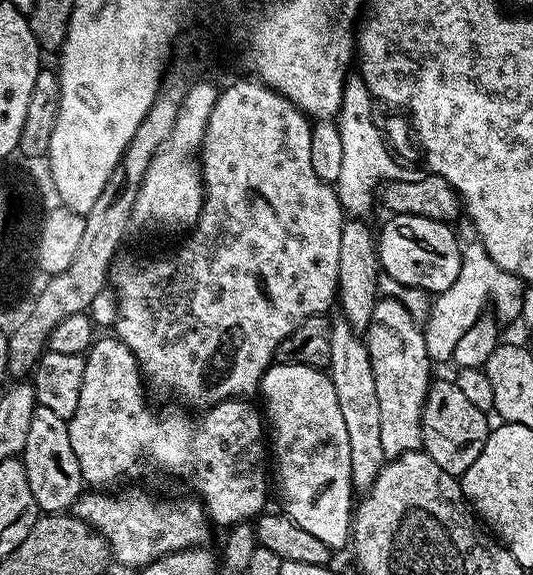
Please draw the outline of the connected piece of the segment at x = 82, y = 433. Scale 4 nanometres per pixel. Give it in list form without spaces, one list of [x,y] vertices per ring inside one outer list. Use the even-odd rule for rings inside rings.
[[[116,335],[94,339],[84,358],[79,406],[67,423],[71,450],[79,458],[86,485],[109,486],[105,484],[135,475],[141,464],[154,464],[161,472],[197,479],[196,495],[214,525],[244,524],[266,511],[265,491],[271,488],[265,481],[267,428],[256,403],[245,398],[224,400],[197,421],[184,416],[189,415],[184,411],[157,417],[145,401],[147,385],[135,354]]]

